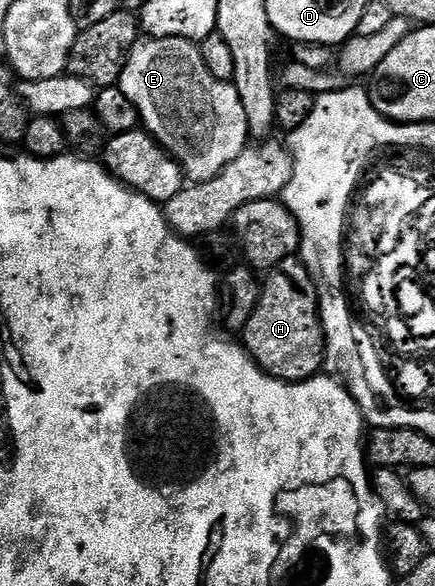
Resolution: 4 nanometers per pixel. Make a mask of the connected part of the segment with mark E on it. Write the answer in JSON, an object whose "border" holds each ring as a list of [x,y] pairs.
{"border":[[[144,37],[133,48],[133,52],[129,56],[129,60],[125,64],[125,72],[117,83],[119,89],[125,92],[125,96],[129,96],[129,100],[133,100],[133,104],[139,113],[139,121],[142,129],[146,130],[183,170],[186,181],[194,184],[196,182],[208,182],[213,180],[221,171],[229,164],[233,164],[233,160],[237,160],[237,156],[241,156],[244,150],[249,146],[249,131],[247,121],[245,120],[245,107],[241,104],[241,96],[237,96],[237,88],[234,82],[222,82],[217,80],[217,76],[213,76],[213,72],[209,72],[209,64],[205,62],[203,48],[200,43],[190,42],[188,38],[148,38]]]}

